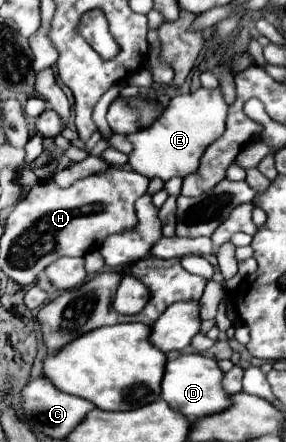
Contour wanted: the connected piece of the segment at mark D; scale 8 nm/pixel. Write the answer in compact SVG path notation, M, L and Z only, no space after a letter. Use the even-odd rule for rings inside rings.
M171 355L169 363L165 365L163 375L163 393L161 397L189 419L201 419L207 415L215 415L231 407L231 395L223 389L223 371L219 369L217 361L205 355Z

